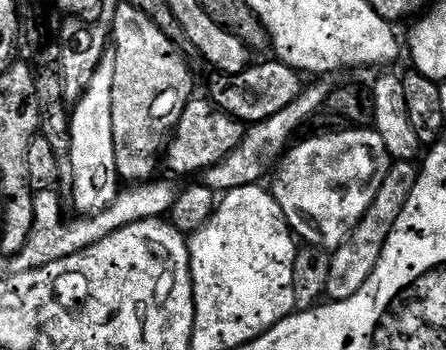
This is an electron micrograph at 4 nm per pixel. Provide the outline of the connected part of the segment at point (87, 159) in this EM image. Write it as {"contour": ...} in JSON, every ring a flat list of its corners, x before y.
{"contour":[[106,53,95,69,95,77,91,77,91,85,71,111,69,131,72,168,75,171,74,205,85,217,107,211,119,190,115,137,111,133,111,89,114,85,115,57,112,53]]}

